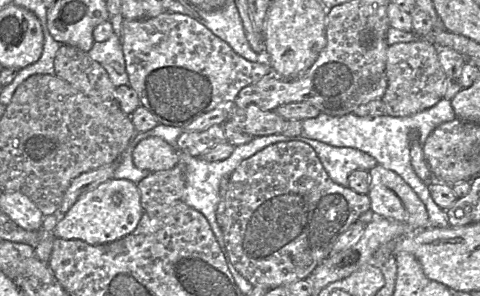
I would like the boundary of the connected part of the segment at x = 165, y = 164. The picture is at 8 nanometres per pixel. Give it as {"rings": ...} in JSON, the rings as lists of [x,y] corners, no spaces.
{"rings":[[[149,137],[135,147],[133,162],[138,169],[150,173],[169,170],[179,164],[179,152],[160,137]]]}

